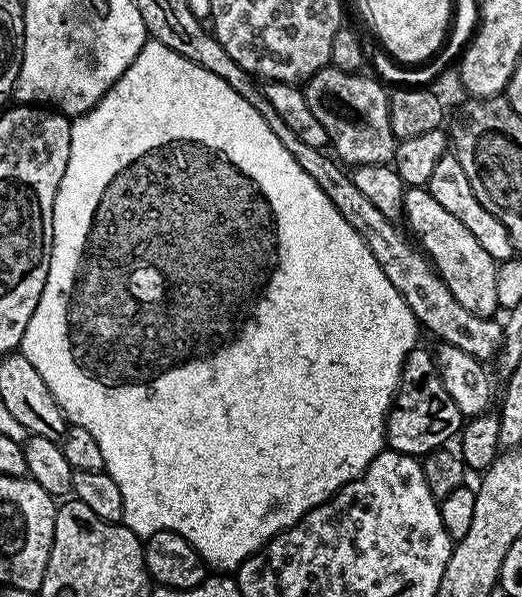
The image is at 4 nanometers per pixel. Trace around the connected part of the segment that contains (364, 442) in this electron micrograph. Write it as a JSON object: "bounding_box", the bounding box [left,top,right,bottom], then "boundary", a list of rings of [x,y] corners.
{"bounding_box":[19,39,422,571],"boundary":[[[151,39],[145,40],[142,51],[126,67],[126,71],[119,79],[106,91],[106,95],[90,111],[80,114],[72,121],[72,138],[70,139],[70,163],[66,163],[66,175],[62,175],[62,183],[58,187],[58,195],[54,199],[54,235],[52,236],[52,254],[50,255],[50,271],[46,279],[46,287],[42,291],[42,299],[38,299],[38,307],[34,307],[34,315],[30,315],[30,323],[26,327],[26,335],[22,339],[19,352],[24,354],[30,363],[34,363],[34,371],[42,375],[46,387],[54,395],[56,402],[60,404],[61,411],[71,424],[78,427],[86,427],[90,435],[98,442],[98,447],[102,450],[104,468],[118,483],[118,491],[122,491],[122,503],[124,504],[123,524],[135,531],[142,539],[154,535],[158,531],[174,531],[182,535],[198,551],[198,555],[204,561],[205,566],[212,571],[235,571],[240,568],[240,564],[248,557],[253,557],[266,542],[289,529],[291,525],[296,525],[314,507],[318,507],[324,501],[329,501],[346,483],[350,483],[355,477],[360,477],[366,471],[366,467],[380,453],[385,452],[386,438],[384,435],[384,423],[391,409],[393,401],[396,399],[396,388],[400,385],[400,372],[404,366],[405,359],[410,355],[410,351],[417,348],[416,341],[422,337],[422,330],[416,323],[415,315],[406,307],[406,299],[394,291],[390,284],[390,279],[378,267],[374,260],[374,255],[370,255],[370,247],[362,243],[358,231],[342,219],[338,207],[326,199],[322,187],[298,167],[298,159],[282,147],[282,139],[270,131],[266,119],[242,99],[218,75],[210,75],[198,63],[190,63],[178,51],[170,51],[162,43]]]}

